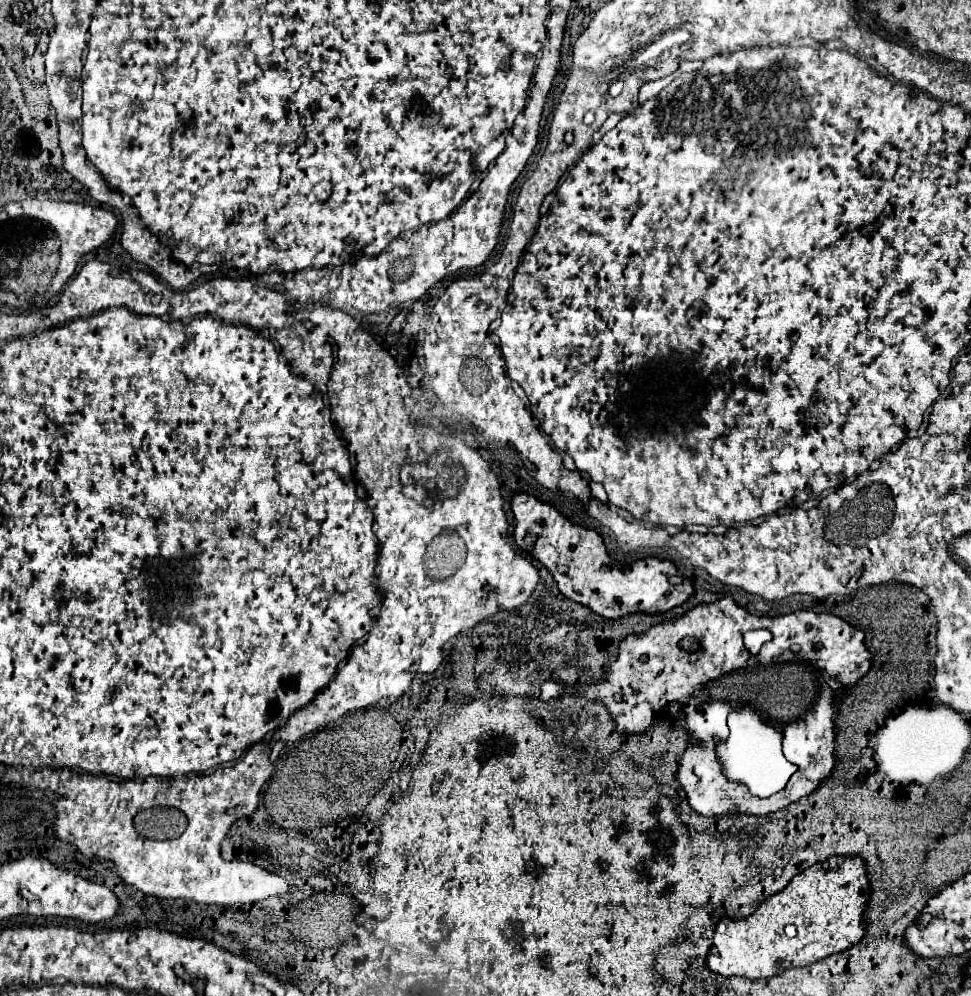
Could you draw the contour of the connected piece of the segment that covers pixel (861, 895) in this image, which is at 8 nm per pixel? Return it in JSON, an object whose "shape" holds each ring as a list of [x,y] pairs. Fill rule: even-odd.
{"shape":[[[838,855],[838,857],[828,857],[826,861],[814,863],[812,867],[808,867],[802,873],[798,873],[796,877],[792,877],[792,881],[786,885],[784,891],[768,897],[748,919],[742,919],[742,921],[722,919],[716,925],[714,943],[712,943],[712,949],[708,955],[708,967],[710,967],[710,971],[720,973],[724,977],[740,975],[740,977],[748,977],[748,979],[768,979],[768,977],[776,975],[780,969],[804,967],[804,965],[810,965],[828,955],[842,953],[850,945],[856,945],[866,931],[862,913],[866,909],[868,895],[870,895],[868,871],[866,871],[866,863],[860,857]],[[788,923],[796,925],[796,929],[798,929],[796,937],[792,937],[792,939],[786,937],[786,933],[784,933],[784,927]]]}

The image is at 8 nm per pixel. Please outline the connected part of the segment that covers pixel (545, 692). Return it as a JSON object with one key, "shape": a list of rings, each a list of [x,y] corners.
{"shape":[[[548,679],[548,681],[542,683],[542,699],[548,701],[548,699],[552,699],[552,697],[558,697],[560,691],[564,691],[564,689],[570,689],[570,687],[564,685],[564,683],[558,683],[558,681],[554,681],[554,679]]]}

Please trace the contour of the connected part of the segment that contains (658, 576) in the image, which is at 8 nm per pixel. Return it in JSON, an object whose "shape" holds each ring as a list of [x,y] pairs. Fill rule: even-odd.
{"shape":[[[516,493],[512,497],[512,511],[516,517],[516,535],[520,535],[518,545],[524,547],[524,537],[528,533],[536,533],[530,555],[552,573],[562,595],[590,607],[604,619],[618,619],[630,613],[666,613],[674,607],[680,607],[694,595],[690,579],[686,579],[668,559],[650,557],[646,561],[634,561],[630,569],[612,569],[602,537],[596,531],[570,523],[554,507],[538,501],[532,495]]]}

